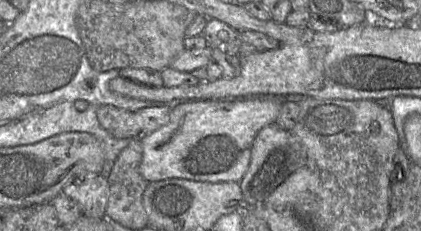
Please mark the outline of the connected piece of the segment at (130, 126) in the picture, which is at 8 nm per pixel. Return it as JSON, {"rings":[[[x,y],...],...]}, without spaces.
{"rings":[[[103,105],[97,111],[100,125],[115,138],[141,137],[140,118],[135,112]]]}

